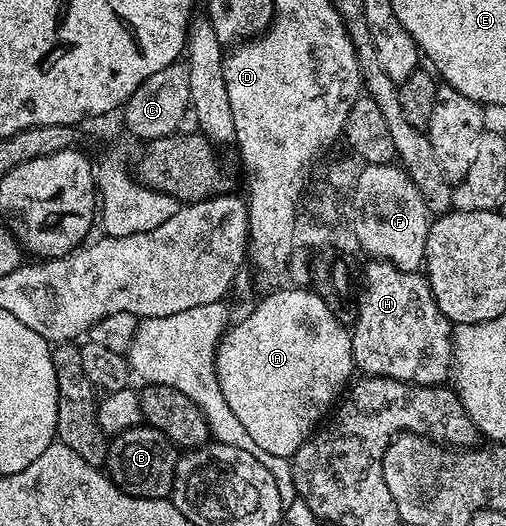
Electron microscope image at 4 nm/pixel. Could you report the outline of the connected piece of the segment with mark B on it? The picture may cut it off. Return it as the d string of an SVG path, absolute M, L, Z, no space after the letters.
M140 425L125 433L110 436L107 444L106 474L122 491L142 499L165 499L173 489L173 477L180 452L174 443L157 429Z

